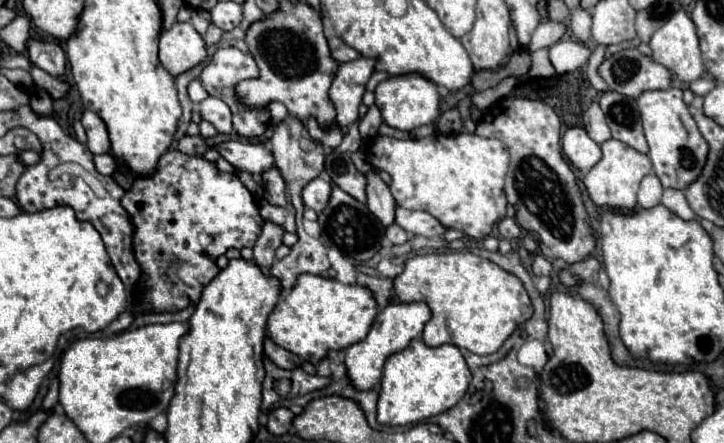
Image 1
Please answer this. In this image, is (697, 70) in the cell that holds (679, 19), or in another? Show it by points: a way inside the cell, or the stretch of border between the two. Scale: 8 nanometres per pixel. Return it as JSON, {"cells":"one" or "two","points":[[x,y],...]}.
{"cells":"one","points":[[691,42]]}

